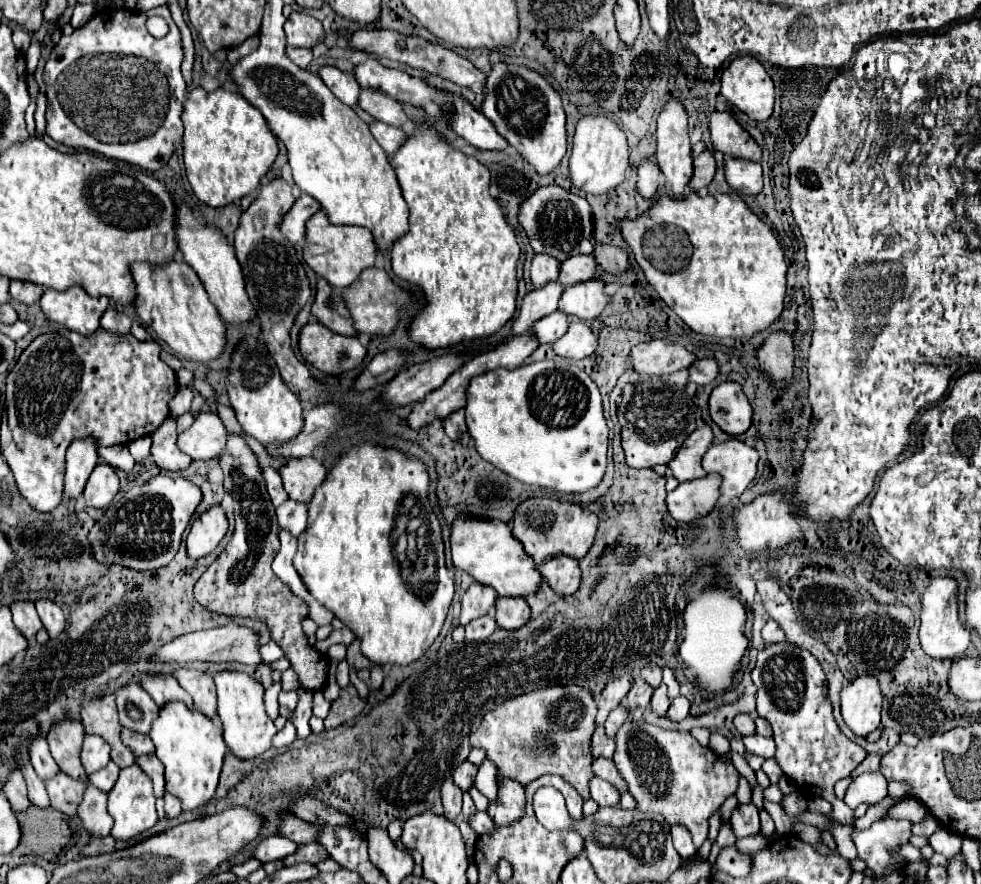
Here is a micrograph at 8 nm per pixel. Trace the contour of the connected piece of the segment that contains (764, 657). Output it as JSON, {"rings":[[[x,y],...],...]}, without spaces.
{"rings":[[[788,642],[772,644],[758,652],[758,662],[752,670],[752,682],[758,688],[756,712],[762,718],[768,718],[774,728],[774,760],[782,772],[794,780],[802,794],[828,800],[832,804],[832,812],[828,814],[830,820],[854,824],[854,810],[850,810],[842,800],[836,800],[834,784],[840,778],[846,778],[866,758],[866,752],[840,732],[832,716],[832,704],[828,700],[826,676],[818,660],[808,650],[796,648]]]}

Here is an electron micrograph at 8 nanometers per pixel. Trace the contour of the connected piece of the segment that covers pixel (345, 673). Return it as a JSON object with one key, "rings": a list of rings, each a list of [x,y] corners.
{"rings":[[[343,659],[339,662],[337,670],[336,670],[336,681],[341,689],[347,687],[350,684],[349,678],[350,668],[346,659]]]}

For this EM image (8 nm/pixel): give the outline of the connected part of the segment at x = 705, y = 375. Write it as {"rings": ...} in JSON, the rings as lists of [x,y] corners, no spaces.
{"rings":[[[712,358],[696,360],[696,362],[688,368],[688,372],[690,372],[690,382],[694,382],[694,384],[698,384],[698,386],[706,386],[706,384],[710,384],[710,382],[716,378],[716,374],[718,374],[718,364],[716,364],[716,360],[712,360]]]}

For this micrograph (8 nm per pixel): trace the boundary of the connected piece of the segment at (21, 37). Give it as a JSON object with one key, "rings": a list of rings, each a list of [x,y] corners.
{"rings":[[[22,28],[20,30],[14,30],[12,42],[14,42],[14,46],[16,46],[18,52],[26,52],[28,46],[30,46],[30,34],[26,30],[22,30]]]}

